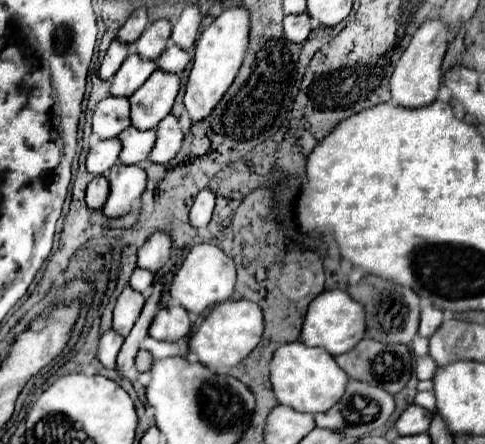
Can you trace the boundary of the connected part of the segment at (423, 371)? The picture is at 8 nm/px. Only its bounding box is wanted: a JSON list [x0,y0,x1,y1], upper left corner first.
[415,356,437,380]

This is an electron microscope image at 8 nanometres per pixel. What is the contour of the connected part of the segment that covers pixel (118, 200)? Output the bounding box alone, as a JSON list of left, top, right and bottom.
[101,162,145,220]

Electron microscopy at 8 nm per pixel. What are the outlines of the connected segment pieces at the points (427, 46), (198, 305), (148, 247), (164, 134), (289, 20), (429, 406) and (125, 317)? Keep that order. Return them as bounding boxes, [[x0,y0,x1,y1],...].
[[389,18,449,108],[171,244,235,314],[137,230,171,272],[149,114,183,164],[283,12,311,42],[415,392,435,412],[113,286,145,336]]

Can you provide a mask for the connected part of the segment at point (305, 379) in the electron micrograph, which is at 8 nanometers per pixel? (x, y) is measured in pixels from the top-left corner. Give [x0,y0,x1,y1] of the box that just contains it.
[269,342,349,412]

